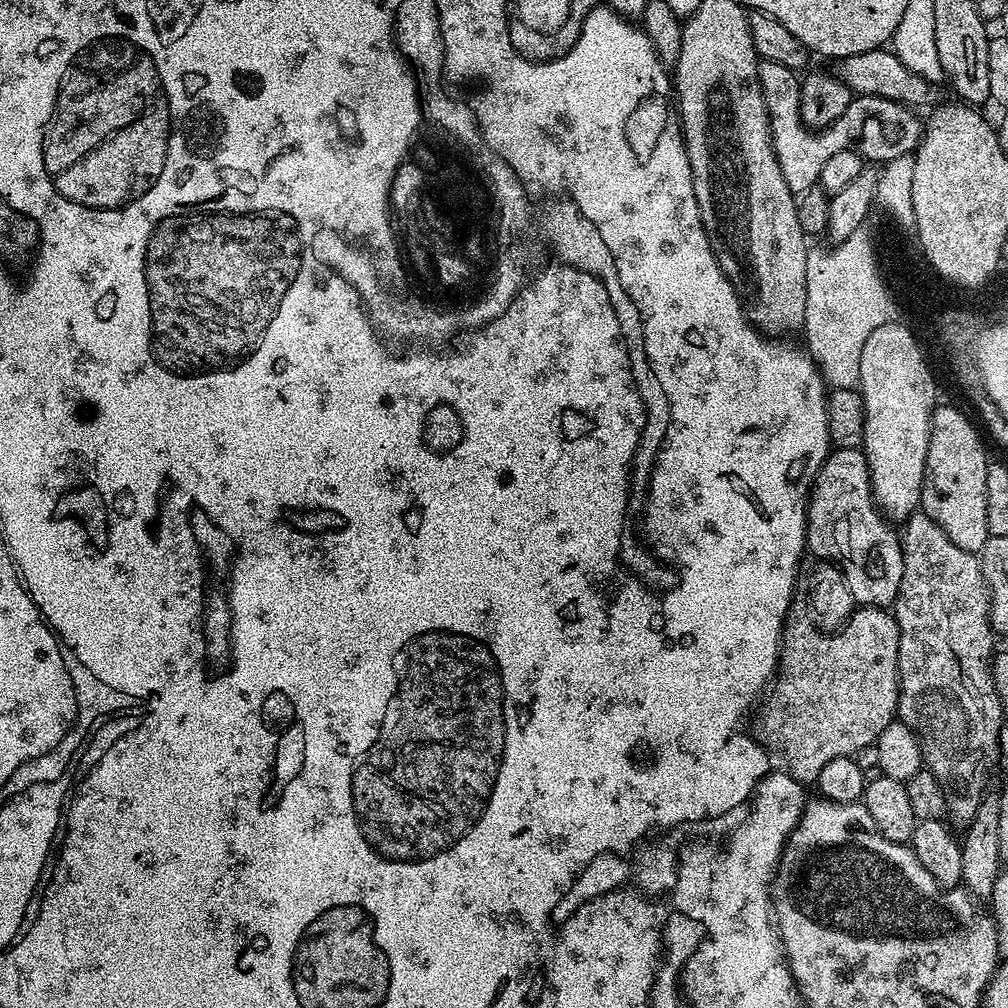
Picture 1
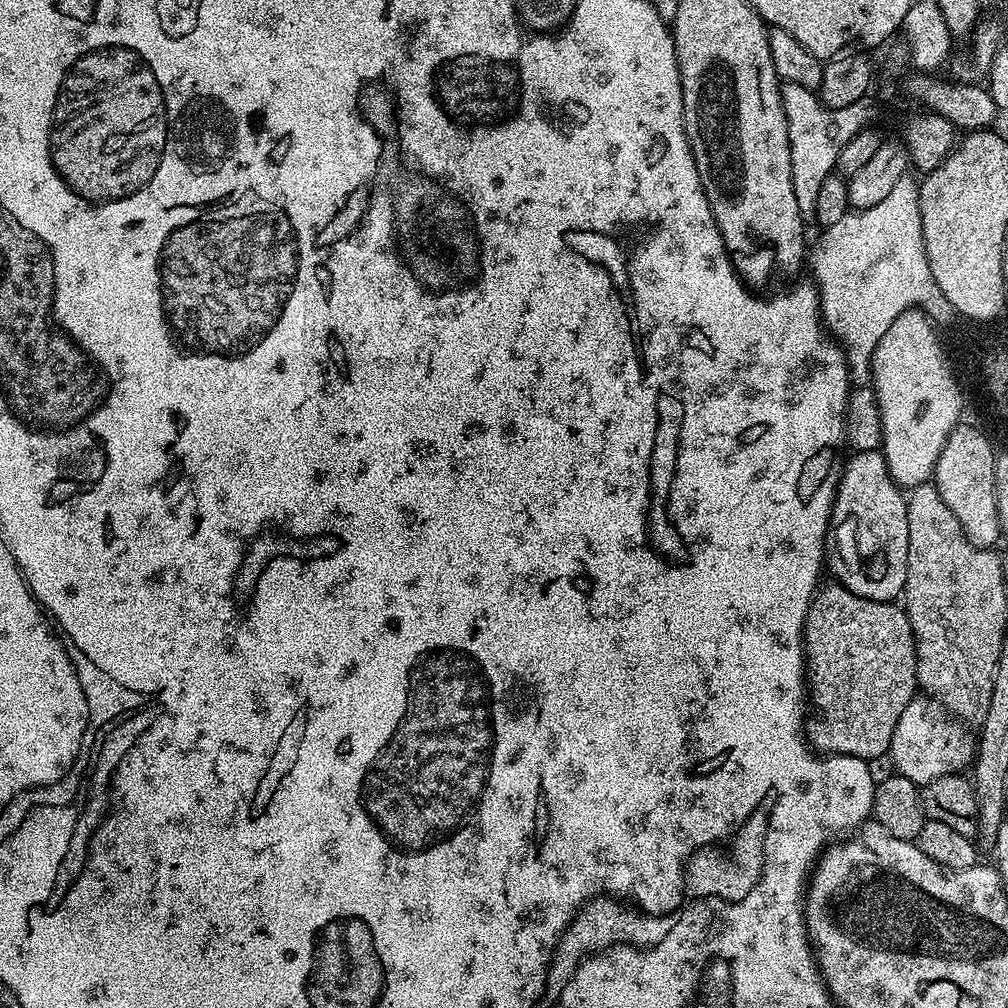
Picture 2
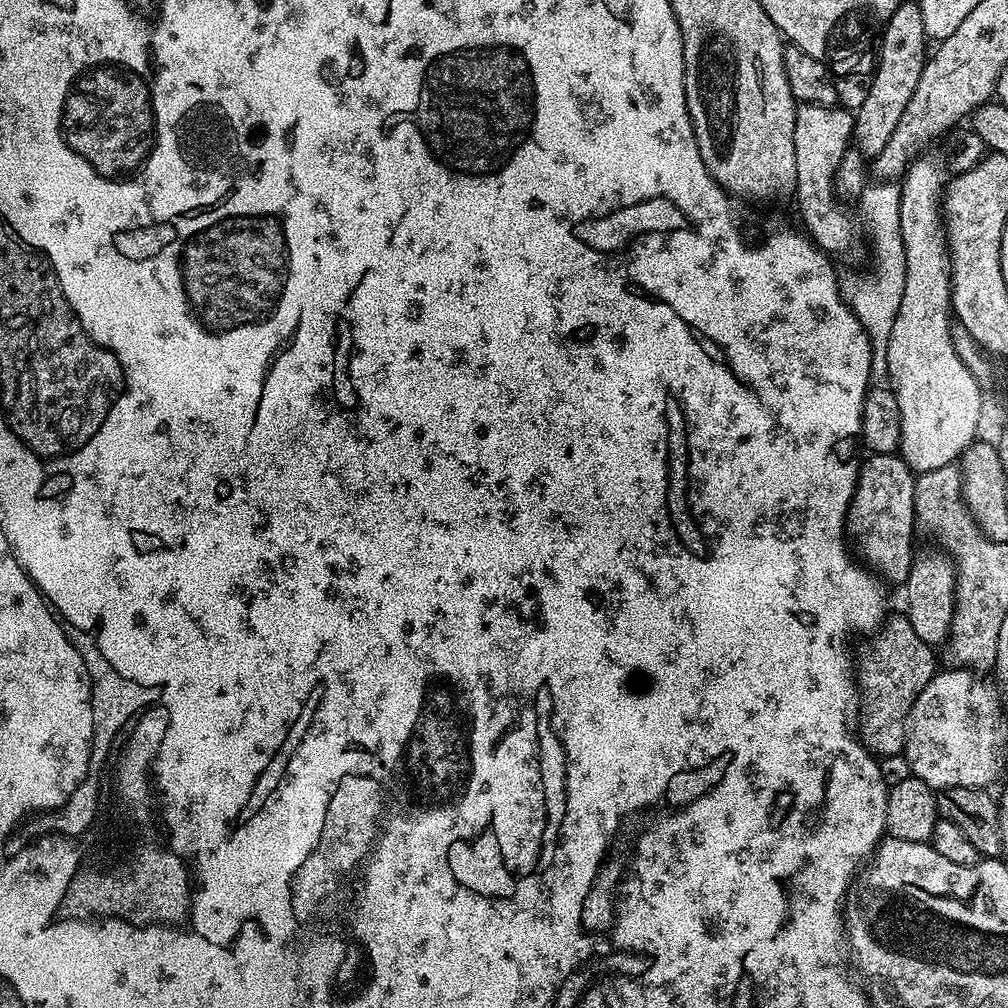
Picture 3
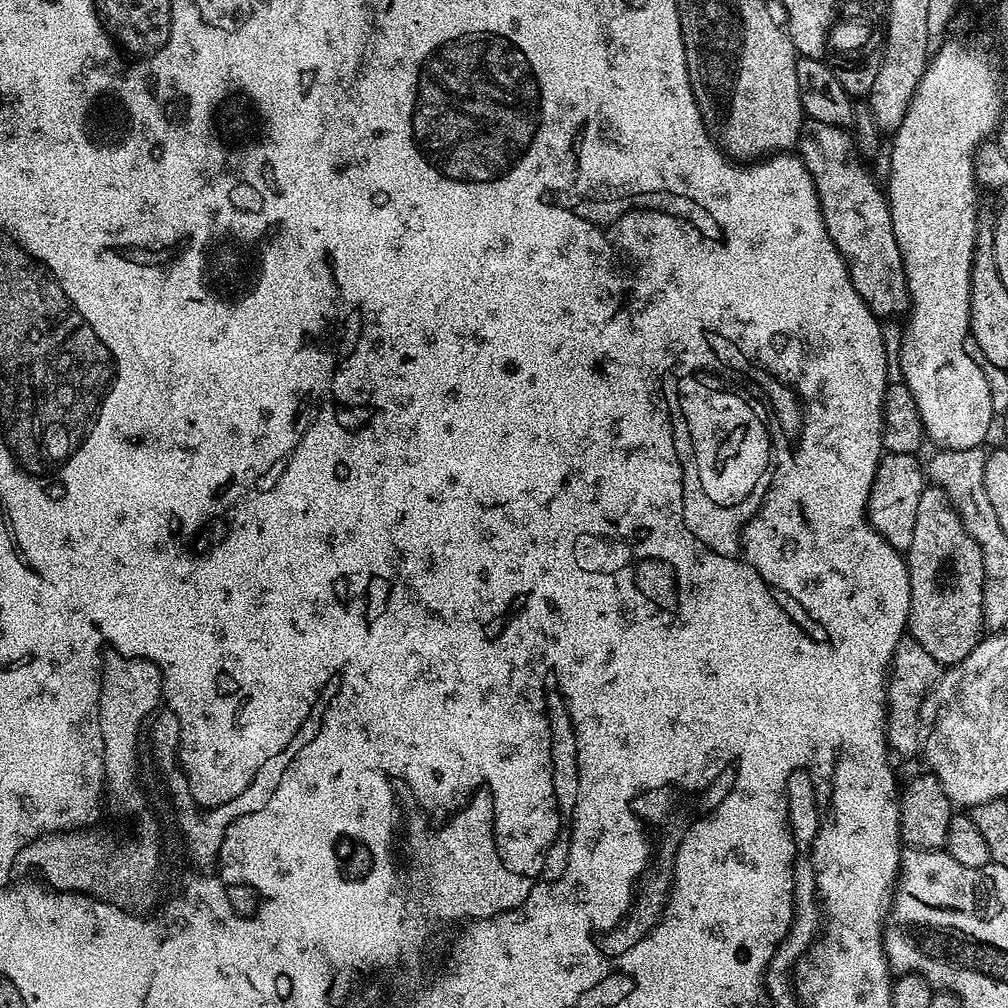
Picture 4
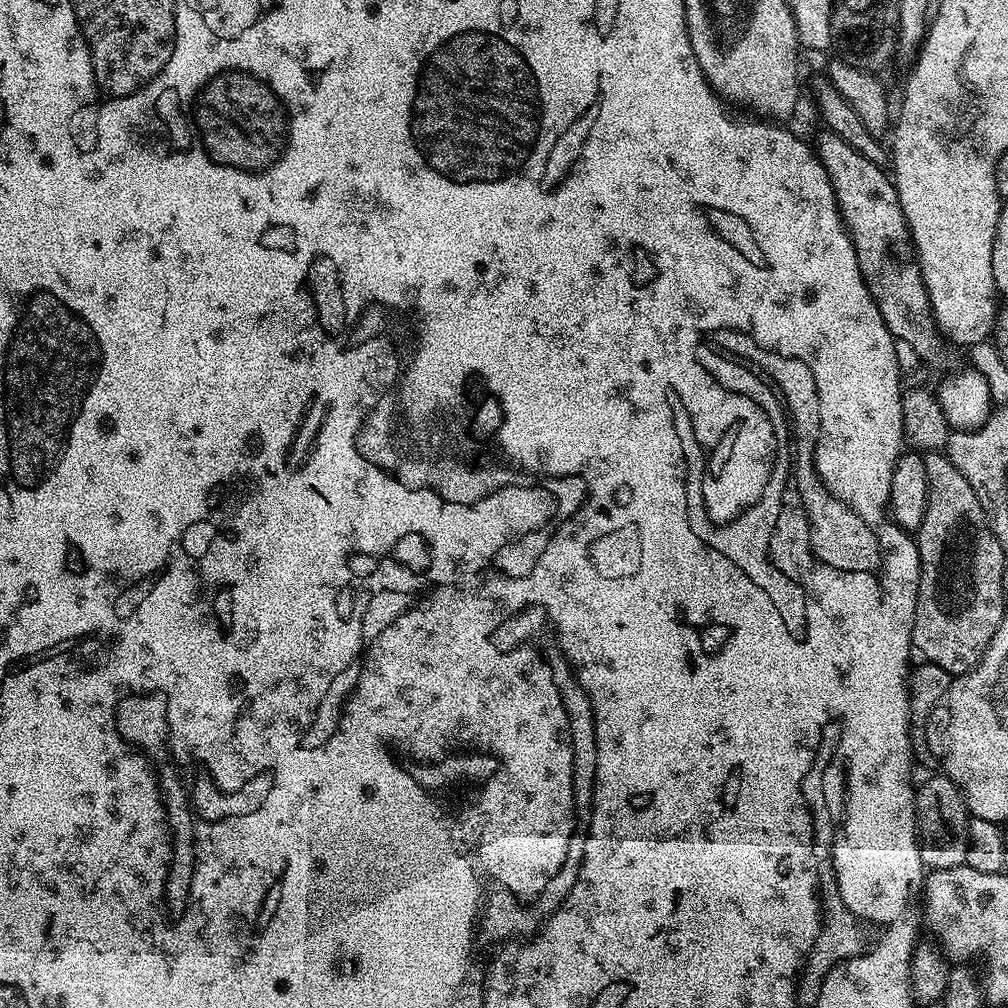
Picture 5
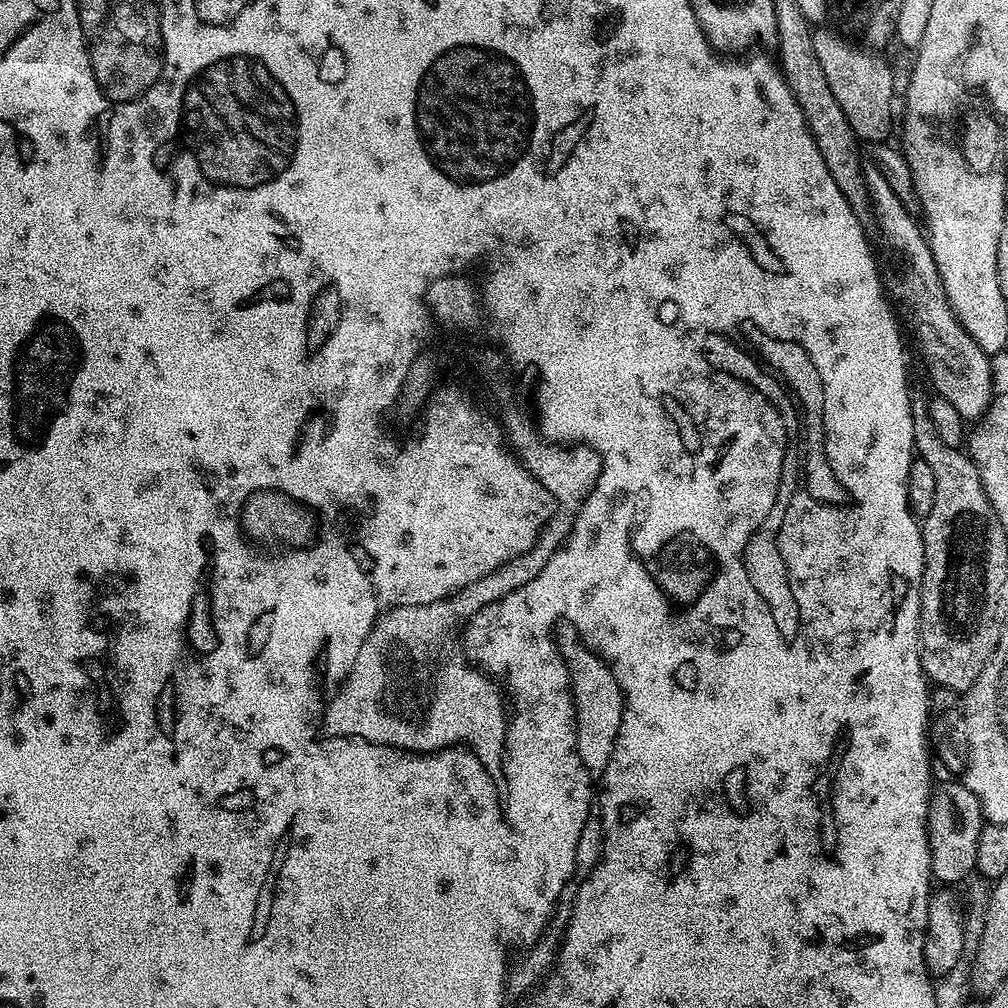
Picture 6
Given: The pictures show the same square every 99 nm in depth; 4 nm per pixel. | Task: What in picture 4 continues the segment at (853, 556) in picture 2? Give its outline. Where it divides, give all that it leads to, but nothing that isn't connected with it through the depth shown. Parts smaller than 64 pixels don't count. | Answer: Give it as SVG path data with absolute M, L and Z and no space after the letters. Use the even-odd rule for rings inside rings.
M893 452L881 455L868 499L869 522L901 554L907 553L910 542L914 542L914 518L918 518L918 502L926 487L926 468L920 459L919 455Z

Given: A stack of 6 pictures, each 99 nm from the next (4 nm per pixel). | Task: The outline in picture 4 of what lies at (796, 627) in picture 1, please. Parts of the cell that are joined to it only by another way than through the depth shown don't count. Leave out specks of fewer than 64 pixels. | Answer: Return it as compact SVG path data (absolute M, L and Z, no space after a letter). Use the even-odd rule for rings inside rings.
M905 638L898 642L896 653L892 656L890 671L886 677L888 686L888 747L900 758L916 758L922 752L922 728L920 732L920 711L924 708L924 699L929 699L930 693L940 683L942 665L918 642Z

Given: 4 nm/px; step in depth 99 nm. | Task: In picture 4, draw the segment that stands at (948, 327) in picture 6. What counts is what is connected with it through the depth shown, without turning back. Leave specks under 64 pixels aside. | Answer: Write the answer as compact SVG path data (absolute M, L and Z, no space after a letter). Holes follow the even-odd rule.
M809 119L800 132L798 155L806 170L810 170L810 178L814 178L826 230L848 264L858 298L878 318L896 318L899 312L907 313L908 283L890 222L888 197L885 189L881 185L879 188L875 178L864 169L865 161L858 155L853 137L838 126Z

